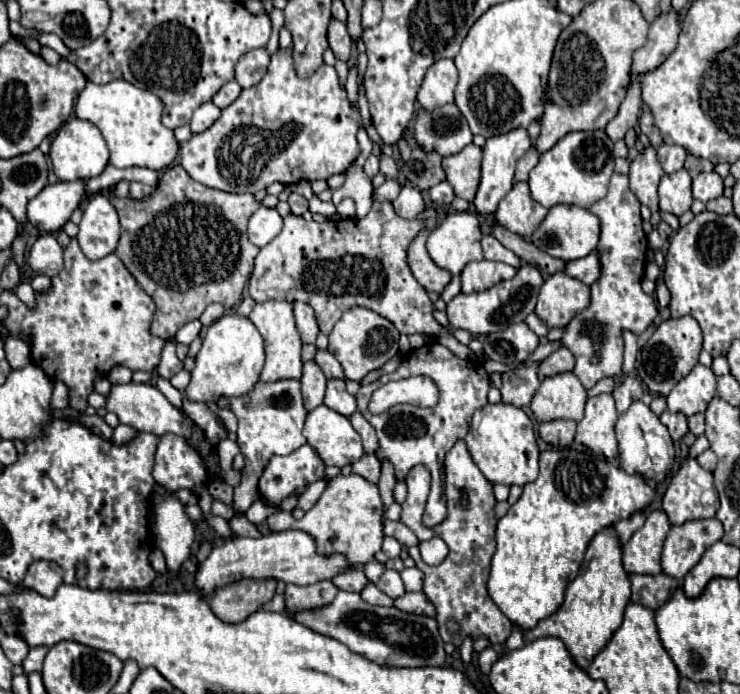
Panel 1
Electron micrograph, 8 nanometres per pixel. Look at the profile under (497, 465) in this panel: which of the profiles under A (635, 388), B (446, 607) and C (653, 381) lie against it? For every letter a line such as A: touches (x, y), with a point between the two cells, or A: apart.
A: apart
B: touches (476, 463)
C: apart

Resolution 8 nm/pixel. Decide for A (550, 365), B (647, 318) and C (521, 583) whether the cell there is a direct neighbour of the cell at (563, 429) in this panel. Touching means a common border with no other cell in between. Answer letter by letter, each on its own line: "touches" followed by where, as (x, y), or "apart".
A: apart
B: apart
C: touches (560, 447)

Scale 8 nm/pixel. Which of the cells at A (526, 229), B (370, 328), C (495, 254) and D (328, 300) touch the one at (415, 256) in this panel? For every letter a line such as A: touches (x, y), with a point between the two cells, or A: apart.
A: apart
B: apart
C: apart
D: touches (408, 263)

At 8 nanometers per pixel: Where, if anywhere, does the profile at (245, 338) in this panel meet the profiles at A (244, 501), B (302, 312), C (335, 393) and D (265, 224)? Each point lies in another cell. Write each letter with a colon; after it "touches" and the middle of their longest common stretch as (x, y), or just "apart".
A: touches (240, 395)
B: apart
C: apart
D: apart

